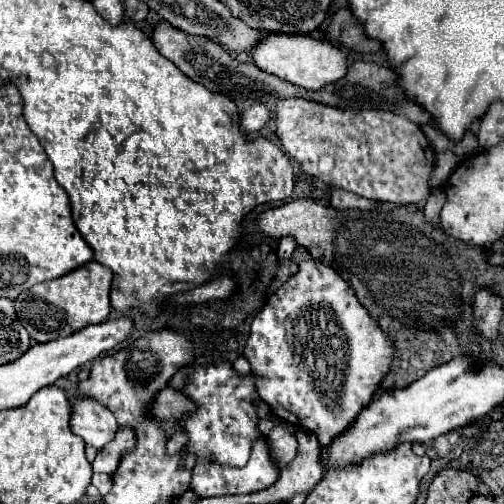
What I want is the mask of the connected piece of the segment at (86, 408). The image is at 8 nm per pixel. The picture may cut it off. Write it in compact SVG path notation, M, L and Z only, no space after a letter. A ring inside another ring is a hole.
M81 398L79 402L73 400L73 418L71 430L85 440L85 444L93 448L103 448L107 442L115 438L117 432L115 416L91 398Z

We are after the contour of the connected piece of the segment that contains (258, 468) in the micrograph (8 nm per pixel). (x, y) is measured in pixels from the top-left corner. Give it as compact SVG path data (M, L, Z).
M263 440L255 442L255 446L251 448L251 458L247 462L247 466L243 468L229 468L229 466L219 466L219 462L211 462L209 458L197 460L195 468L193 468L193 480L191 480L191 490L201 498L253 494L253 492L261 492L269 486L275 484L275 480L279 478L279 470L275 470L275 464L271 462L269 456L269 448Z

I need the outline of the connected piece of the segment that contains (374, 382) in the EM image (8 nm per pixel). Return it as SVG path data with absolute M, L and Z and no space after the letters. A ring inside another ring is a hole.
M303 260L297 274L271 294L253 318L243 356L251 364L257 394L271 406L275 416L295 422L299 428L313 432L321 446L329 446L373 400L381 380L391 370L393 352L393 340L369 316L367 308L359 304L351 286L333 268L317 260Z

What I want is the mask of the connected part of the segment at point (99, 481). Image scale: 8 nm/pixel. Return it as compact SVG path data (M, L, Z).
M93 474L93 484L97 486L99 494L105 496L111 490L111 476L107 476L107 474Z

